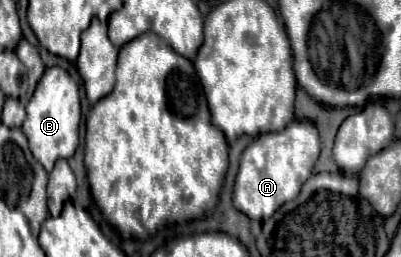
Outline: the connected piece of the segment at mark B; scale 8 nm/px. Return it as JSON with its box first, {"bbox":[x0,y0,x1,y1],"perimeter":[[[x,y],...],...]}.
{"bbox":[21,67,81,173],"perimeter":[[[49,67],[49,69],[45,69],[41,81],[37,83],[37,89],[35,89],[33,97],[29,99],[25,111],[27,111],[27,119],[23,121],[21,131],[25,133],[25,137],[29,141],[29,149],[31,149],[33,157],[49,173],[57,159],[71,159],[79,145],[79,137],[77,137],[77,129],[79,129],[79,121],[81,121],[79,87],[65,69]]]}

